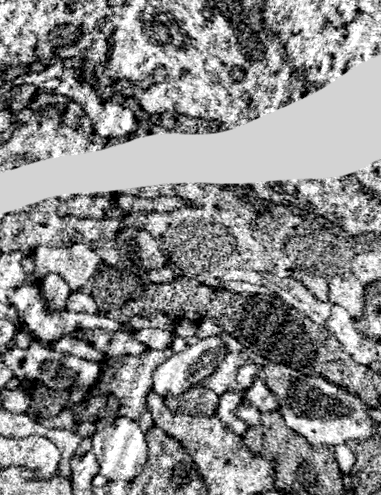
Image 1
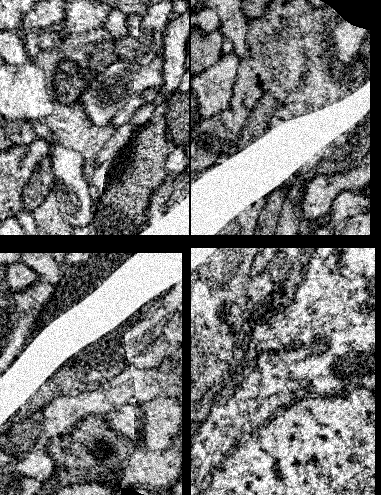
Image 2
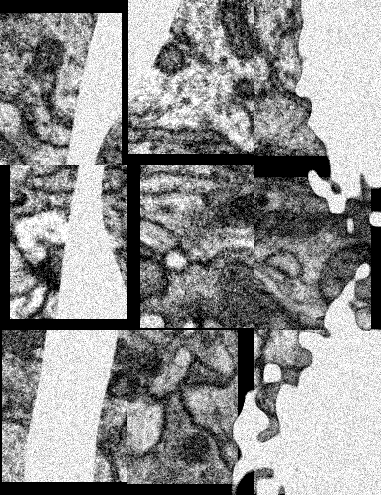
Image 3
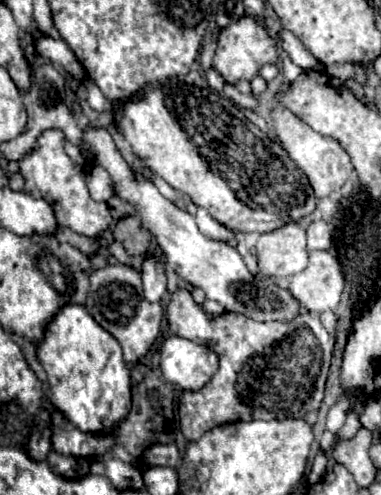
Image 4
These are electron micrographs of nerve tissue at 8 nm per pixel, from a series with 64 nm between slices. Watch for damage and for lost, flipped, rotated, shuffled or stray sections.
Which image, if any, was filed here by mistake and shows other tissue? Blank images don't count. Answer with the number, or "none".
4

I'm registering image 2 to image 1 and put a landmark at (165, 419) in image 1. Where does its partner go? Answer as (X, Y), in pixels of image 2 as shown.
(33, 150)

